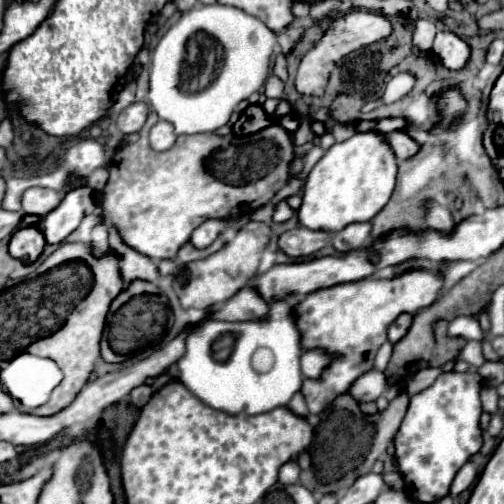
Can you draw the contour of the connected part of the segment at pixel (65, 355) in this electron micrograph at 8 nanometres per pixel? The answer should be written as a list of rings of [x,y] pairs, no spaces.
[[[82,243],[61,245],[37,268],[37,274],[44,274],[44,272],[72,260],[84,260],[94,274],[94,282],[92,282],[90,294],[84,294],[80,298],[80,304],[74,306],[72,314],[68,314],[68,320],[64,322],[64,326],[60,330],[56,330],[54,334],[50,334],[46,338],[40,338],[40,340],[36,340],[28,346],[28,352],[36,354],[36,356],[52,358],[64,372],[64,380],[52,392],[52,400],[48,400],[42,408],[30,410],[32,414],[38,414],[38,416],[52,416],[52,414],[60,412],[62,408],[66,408],[76,398],[80,388],[86,384],[86,380],[88,380],[88,376],[94,368],[94,362],[100,356],[100,338],[102,338],[102,332],[104,332],[104,322],[106,322],[106,314],[110,310],[110,302],[126,286],[124,280],[120,280],[120,256],[116,252],[110,252],[110,254],[104,254],[104,256],[94,256],[92,248]]]

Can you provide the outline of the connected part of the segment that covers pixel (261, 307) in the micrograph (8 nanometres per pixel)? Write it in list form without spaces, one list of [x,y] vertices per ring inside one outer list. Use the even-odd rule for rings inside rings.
[[[250,286],[242,288],[238,294],[234,294],[230,300],[226,300],[222,304],[222,308],[212,310],[212,314],[210,314],[210,318],[230,320],[230,322],[264,320],[264,316],[268,316],[268,304]]]

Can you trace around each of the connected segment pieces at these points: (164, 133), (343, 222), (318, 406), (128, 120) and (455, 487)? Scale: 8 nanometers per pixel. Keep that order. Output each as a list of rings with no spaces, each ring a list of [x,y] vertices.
[[[160,120],[156,126],[152,126],[150,130],[150,146],[158,152],[172,148],[172,144],[176,142],[176,134],[172,132],[172,124],[168,124],[166,120]]]
[[[358,132],[346,142],[334,144],[316,162],[306,178],[298,222],[310,230],[338,232],[352,222],[368,222],[390,200],[396,184],[396,156],[384,142],[384,134]]]
[[[410,270],[392,280],[358,280],[330,286],[310,292],[304,300],[296,302],[296,328],[300,328],[302,350],[324,348],[324,352],[338,356],[320,380],[306,378],[302,384],[302,394],[308,402],[310,414],[322,414],[324,408],[336,400],[336,396],[344,394],[358,376],[368,372],[374,364],[376,350],[386,340],[388,326],[402,312],[416,314],[418,308],[432,304],[440,286],[440,270]]]
[[[134,102],[130,106],[126,106],[120,114],[118,114],[118,130],[122,134],[134,134],[134,132],[140,132],[140,128],[144,126],[146,122],[146,116],[148,116],[148,104],[146,102]]]
[[[466,462],[460,472],[456,474],[456,480],[452,482],[452,488],[450,488],[450,496],[456,498],[458,494],[462,494],[464,490],[468,490],[472,486],[472,482],[476,480],[476,466],[472,462]]]

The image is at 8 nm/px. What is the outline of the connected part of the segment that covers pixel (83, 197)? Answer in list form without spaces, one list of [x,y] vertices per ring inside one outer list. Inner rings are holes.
[[[90,186],[72,188],[64,200],[42,222],[42,234],[46,244],[60,244],[70,232],[74,232],[82,218],[96,214],[96,192]]]

